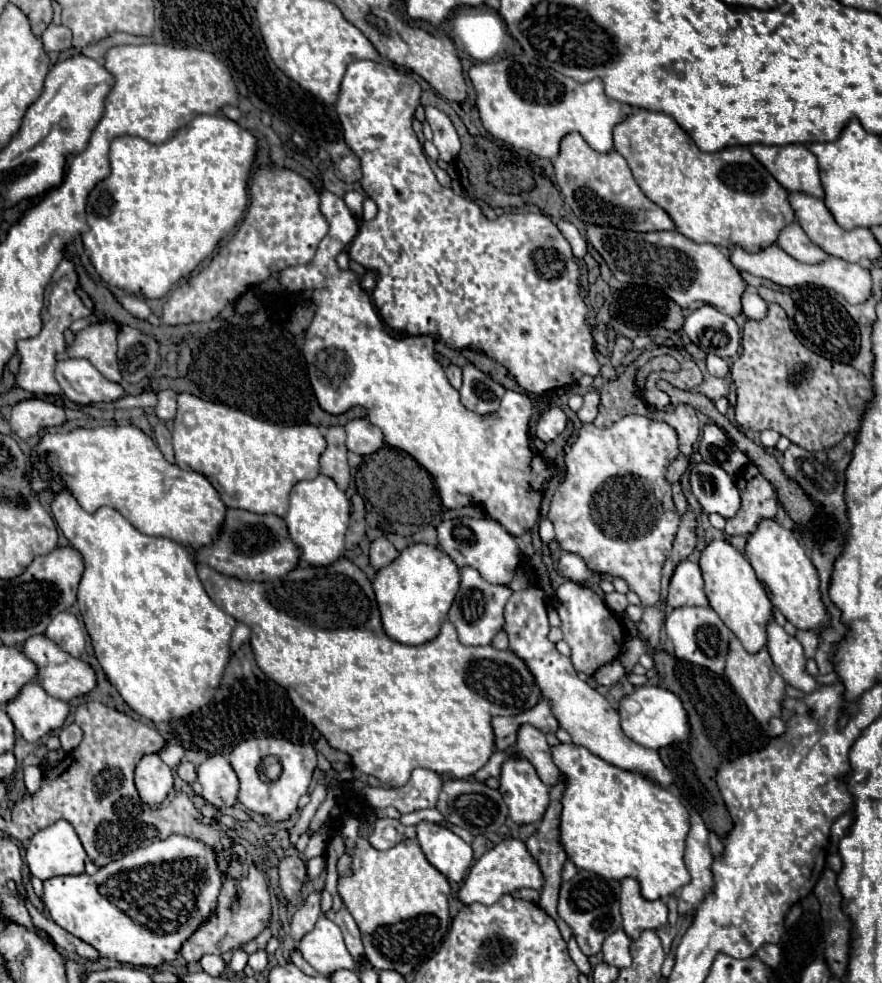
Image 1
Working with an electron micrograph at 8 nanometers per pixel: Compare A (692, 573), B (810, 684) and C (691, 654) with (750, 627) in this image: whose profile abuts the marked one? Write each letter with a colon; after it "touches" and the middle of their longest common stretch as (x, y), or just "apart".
A: touches (703, 584)
B: touches (767, 634)
C: touches (720, 619)

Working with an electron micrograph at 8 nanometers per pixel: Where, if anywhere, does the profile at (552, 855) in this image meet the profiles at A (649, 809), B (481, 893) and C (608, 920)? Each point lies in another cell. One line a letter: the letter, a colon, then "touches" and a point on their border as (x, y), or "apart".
A: touches (559, 819)
B: touches (538, 864)
C: touches (558, 913)

